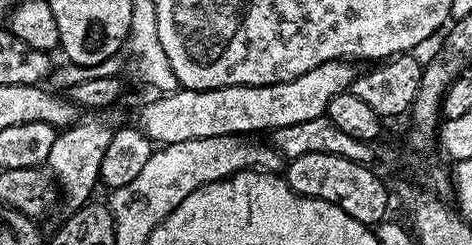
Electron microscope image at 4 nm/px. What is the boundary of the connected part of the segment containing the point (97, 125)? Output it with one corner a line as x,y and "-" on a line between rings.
89,114
89,117
78,119
76,124
58,131
55,146
51,146
51,154
47,161
48,171
51,173
58,189
60,199
65,200
66,213
74,212
76,208
90,203
93,187
98,187
103,166
103,154
107,154
107,146
111,146
111,138
115,131
115,124
104,120
104,115

